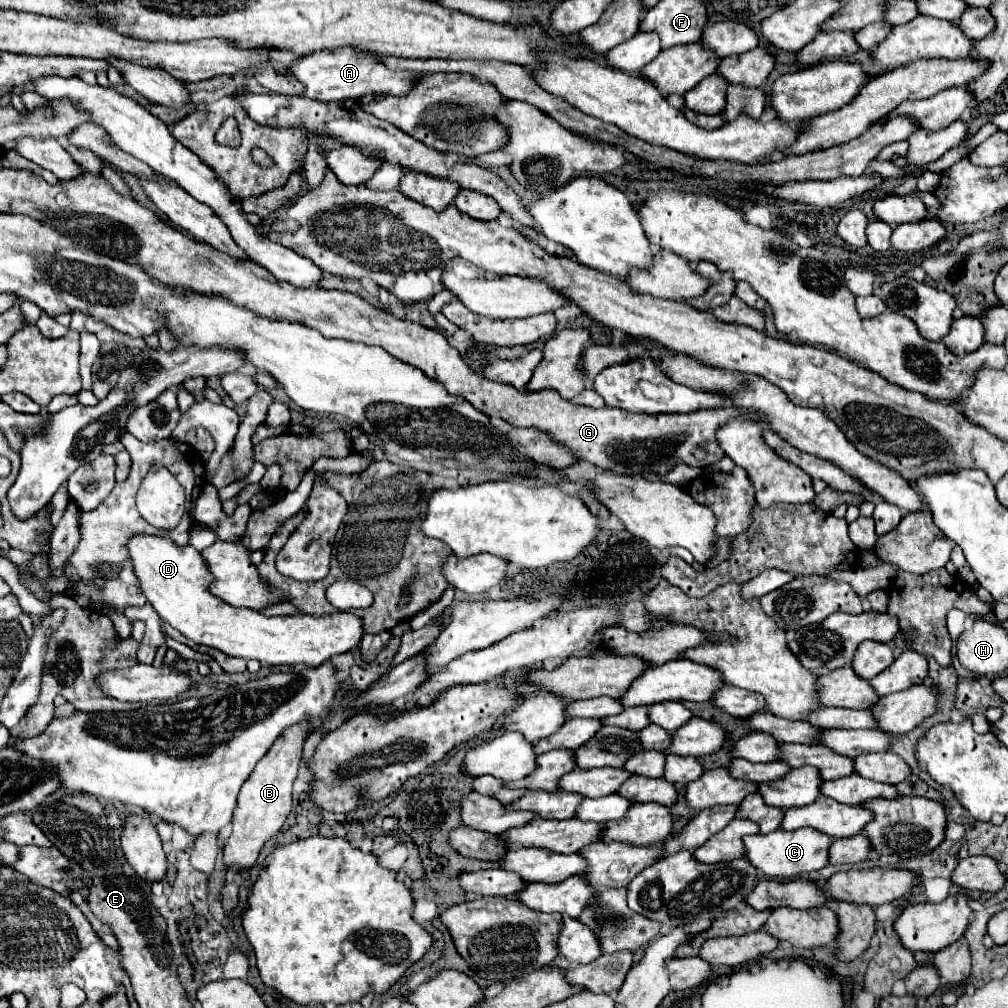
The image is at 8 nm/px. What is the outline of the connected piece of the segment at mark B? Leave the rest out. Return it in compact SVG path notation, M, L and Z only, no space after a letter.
M305 725L289 727L271 747L271 751L257 763L251 777L239 791L237 809L233 811L233 831L223 845L223 861L225 869L239 865L239 871L249 871L259 857L261 847L279 833L291 811L291 787L297 777L297 769L301 763L301 749L305 743L307 729Z

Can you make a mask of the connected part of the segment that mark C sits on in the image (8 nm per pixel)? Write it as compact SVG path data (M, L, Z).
M777 829L769 835L745 835L743 843L747 847L747 859L767 877L777 877L777 879L789 879L789 877L799 877L809 871L819 871L829 863L829 845L833 843L833 837L817 831L817 829L795 829L795 831L783 831Z

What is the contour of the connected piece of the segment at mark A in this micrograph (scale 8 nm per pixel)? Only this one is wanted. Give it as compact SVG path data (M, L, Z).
M341 47L333 51L321 51L311 53L303 57L301 61L293 63L291 69L295 79L299 79L305 85L303 97L315 99L315 101L343 101L343 99L361 99L365 93L377 93L377 95L399 95L403 97L409 91L409 85L419 77L417 73L407 71L393 71L385 65L385 61L379 55L365 53L353 47Z

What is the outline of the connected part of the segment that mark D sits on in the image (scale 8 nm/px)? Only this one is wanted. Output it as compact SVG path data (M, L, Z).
M131 535L127 551L133 561L139 587L159 617L181 631L195 643L215 647L227 655L257 659L267 665L311 665L319 667L333 655L347 653L361 643L365 635L361 619L353 613L333 615L293 615L293 617L265 617L255 609L237 609L207 591L211 575L203 563L201 553L193 545L177 545L169 537Z

